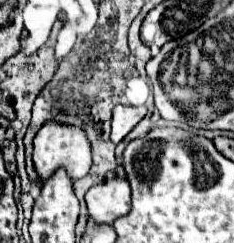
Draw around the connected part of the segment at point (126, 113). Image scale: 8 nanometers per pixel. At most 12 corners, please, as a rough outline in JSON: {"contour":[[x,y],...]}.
{"contour":[[117,105],[111,141],[119,143],[147,113],[147,107]]}

